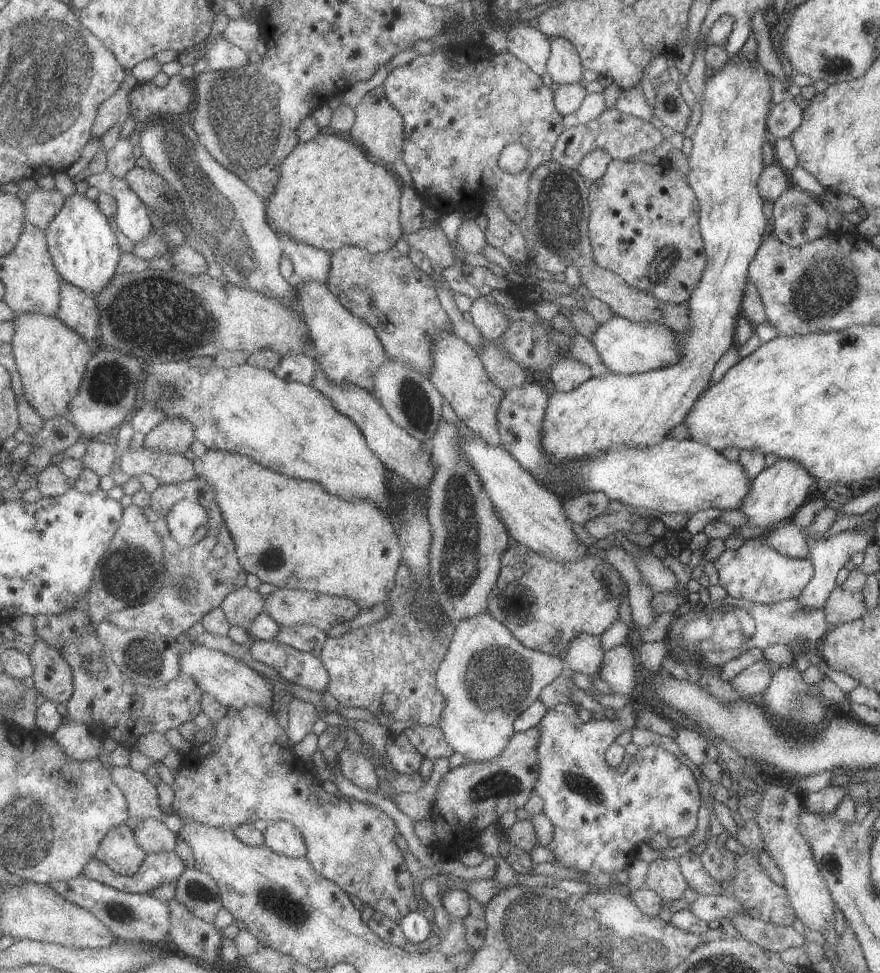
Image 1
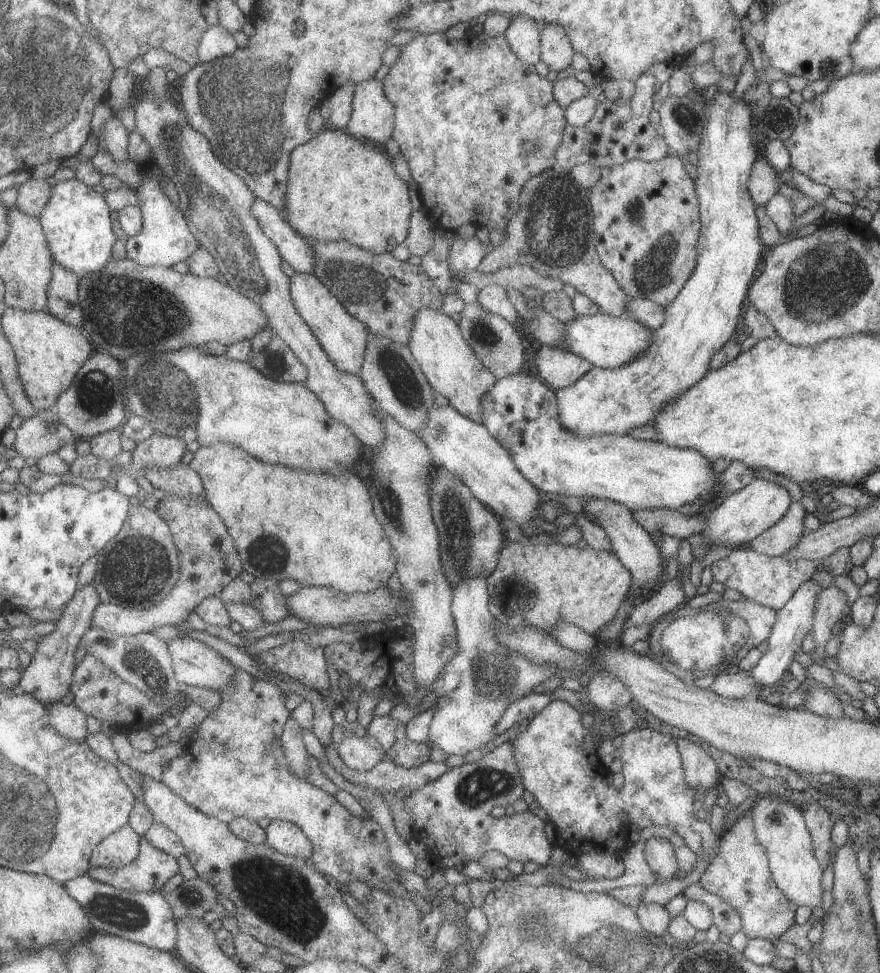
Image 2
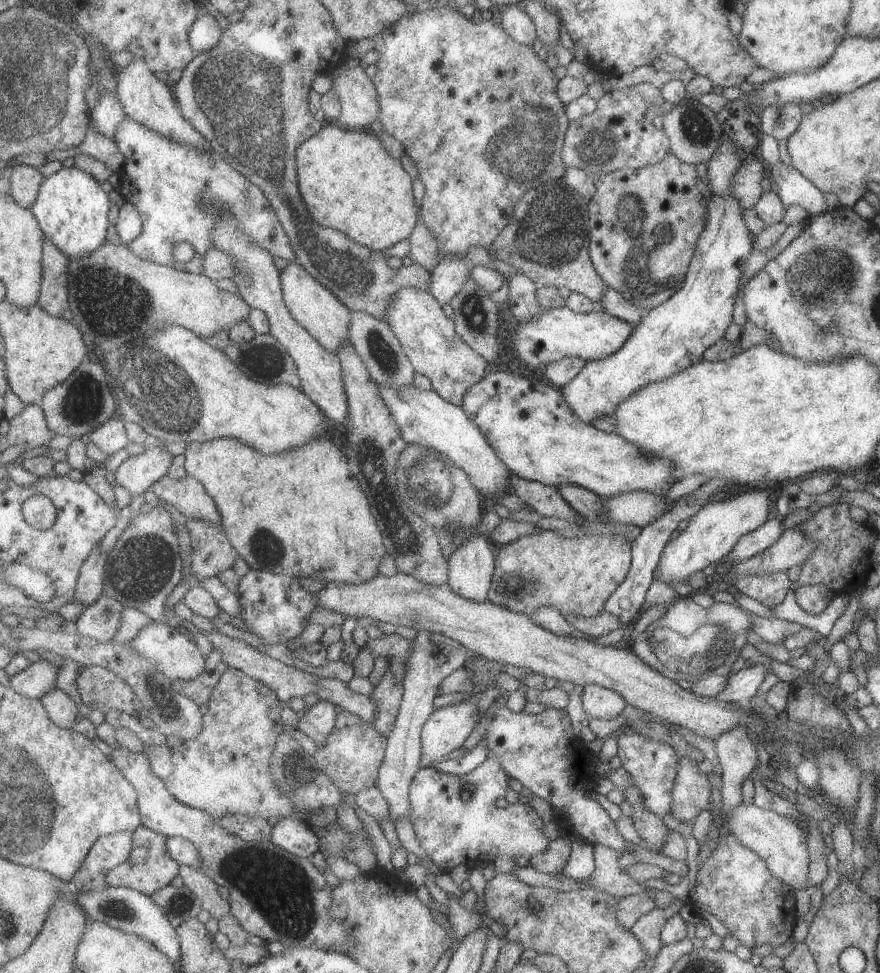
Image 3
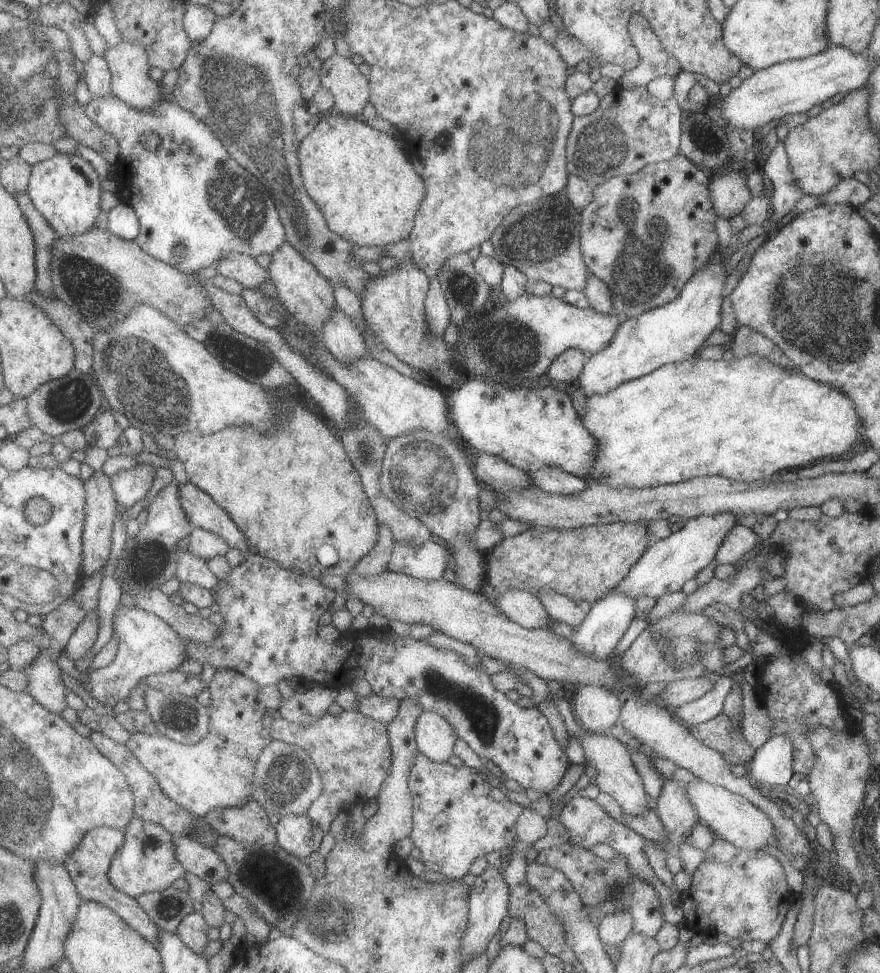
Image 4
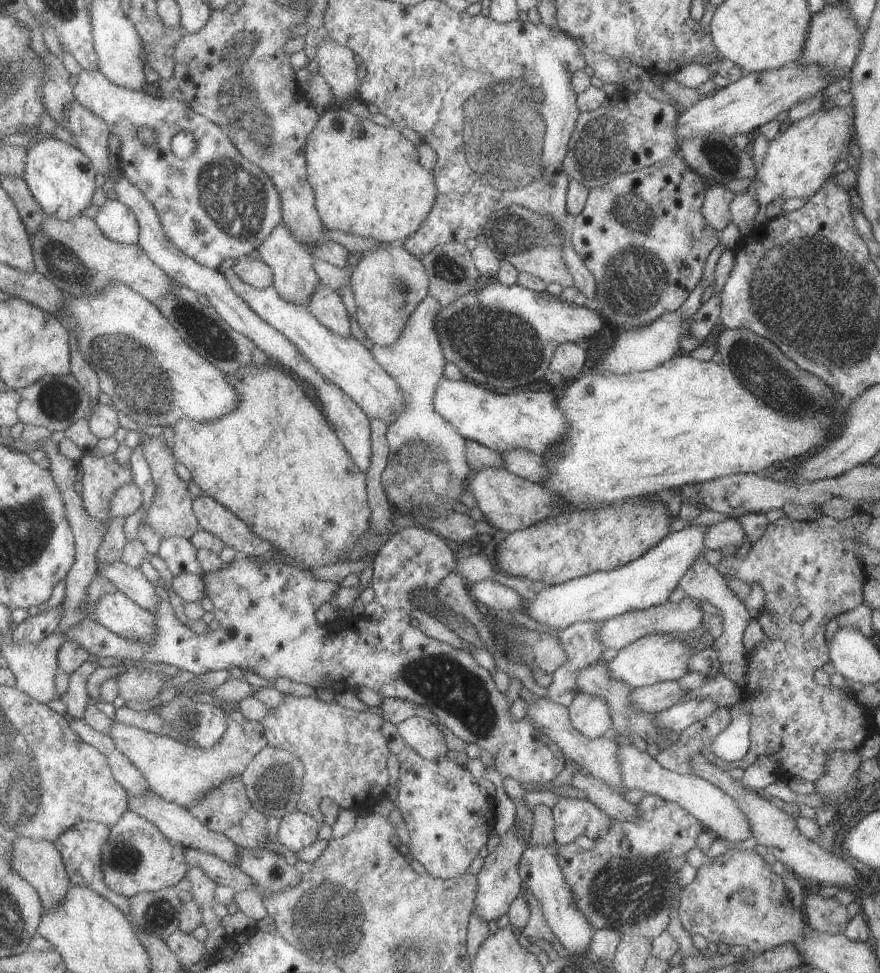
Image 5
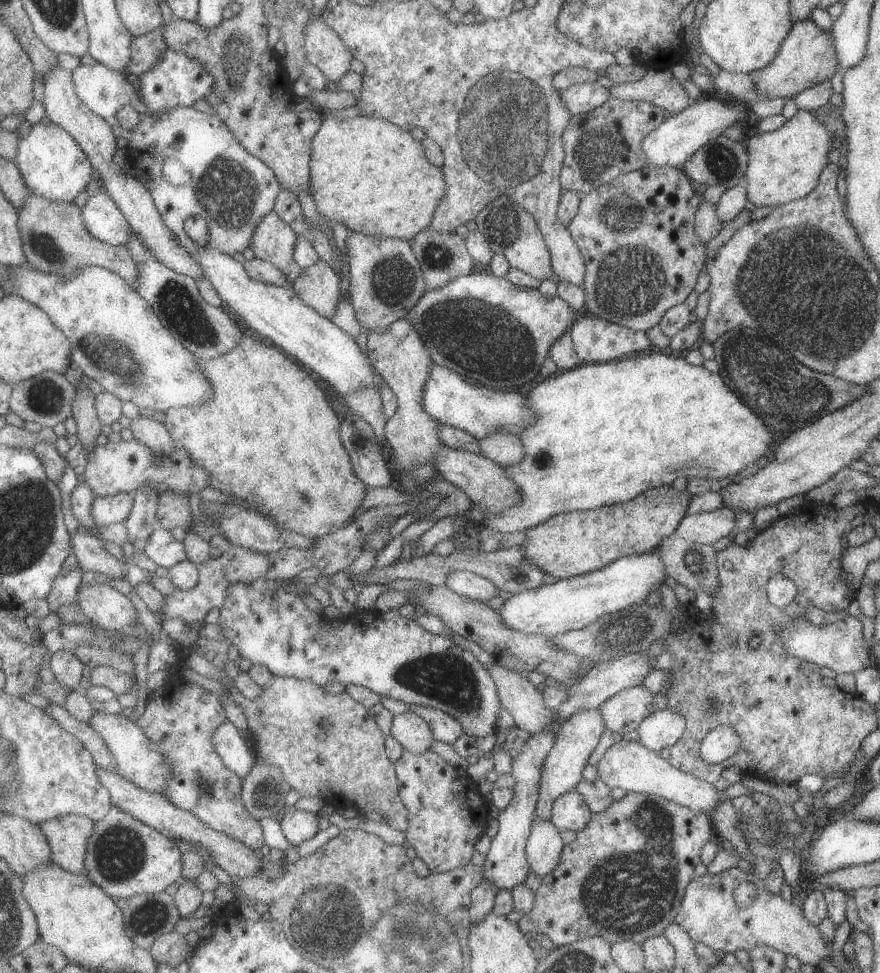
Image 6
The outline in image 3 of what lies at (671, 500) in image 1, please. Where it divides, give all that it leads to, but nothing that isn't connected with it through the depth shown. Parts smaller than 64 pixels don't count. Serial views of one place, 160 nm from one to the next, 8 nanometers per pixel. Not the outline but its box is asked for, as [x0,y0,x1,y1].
[461,371,676,498]

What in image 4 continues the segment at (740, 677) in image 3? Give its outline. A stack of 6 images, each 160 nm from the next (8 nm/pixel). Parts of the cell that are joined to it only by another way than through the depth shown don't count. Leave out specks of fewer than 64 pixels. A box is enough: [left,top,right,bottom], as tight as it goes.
[671,676,732,728]

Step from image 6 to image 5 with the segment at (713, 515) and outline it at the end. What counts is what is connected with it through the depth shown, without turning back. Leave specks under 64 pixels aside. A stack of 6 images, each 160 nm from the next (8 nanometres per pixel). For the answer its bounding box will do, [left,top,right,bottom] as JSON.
[704,516,746,551]

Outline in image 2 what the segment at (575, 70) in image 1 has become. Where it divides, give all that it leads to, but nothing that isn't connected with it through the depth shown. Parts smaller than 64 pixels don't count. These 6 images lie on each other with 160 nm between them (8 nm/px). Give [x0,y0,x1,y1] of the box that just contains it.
[541,24,575,75]

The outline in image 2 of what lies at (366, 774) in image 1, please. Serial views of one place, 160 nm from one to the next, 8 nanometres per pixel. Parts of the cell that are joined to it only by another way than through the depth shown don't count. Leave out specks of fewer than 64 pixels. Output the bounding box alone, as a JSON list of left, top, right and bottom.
[336,734,388,772]

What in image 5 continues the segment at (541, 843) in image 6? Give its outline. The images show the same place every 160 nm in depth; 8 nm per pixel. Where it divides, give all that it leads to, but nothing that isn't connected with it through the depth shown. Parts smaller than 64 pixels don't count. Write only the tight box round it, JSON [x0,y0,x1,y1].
[519,842,595,954]

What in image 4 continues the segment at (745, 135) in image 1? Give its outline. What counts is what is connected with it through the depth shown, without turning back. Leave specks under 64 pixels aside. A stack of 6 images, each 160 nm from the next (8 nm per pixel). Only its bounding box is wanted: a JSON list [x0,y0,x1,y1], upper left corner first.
[576,248,731,396]

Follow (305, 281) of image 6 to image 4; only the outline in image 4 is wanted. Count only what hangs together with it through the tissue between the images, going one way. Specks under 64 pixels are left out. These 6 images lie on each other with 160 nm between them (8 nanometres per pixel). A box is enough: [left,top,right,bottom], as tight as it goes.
[322,306,369,366]

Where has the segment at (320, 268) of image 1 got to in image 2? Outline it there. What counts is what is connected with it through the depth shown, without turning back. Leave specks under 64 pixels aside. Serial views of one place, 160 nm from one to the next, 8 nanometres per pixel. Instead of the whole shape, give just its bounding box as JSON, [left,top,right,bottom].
[251,199,315,273]

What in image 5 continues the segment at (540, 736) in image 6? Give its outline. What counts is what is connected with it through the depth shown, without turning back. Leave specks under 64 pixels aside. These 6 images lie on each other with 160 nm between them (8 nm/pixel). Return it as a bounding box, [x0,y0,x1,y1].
[473,824,529,922]

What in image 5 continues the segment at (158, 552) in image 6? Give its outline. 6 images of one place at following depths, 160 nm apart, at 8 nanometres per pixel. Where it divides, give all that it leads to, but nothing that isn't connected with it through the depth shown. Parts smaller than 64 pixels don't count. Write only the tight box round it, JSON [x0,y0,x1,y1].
[156,538,206,577]

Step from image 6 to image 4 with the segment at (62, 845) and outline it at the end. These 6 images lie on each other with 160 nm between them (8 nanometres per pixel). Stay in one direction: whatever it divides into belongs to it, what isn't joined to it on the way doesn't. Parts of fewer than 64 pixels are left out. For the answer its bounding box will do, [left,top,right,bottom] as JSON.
[67,827,161,948]

